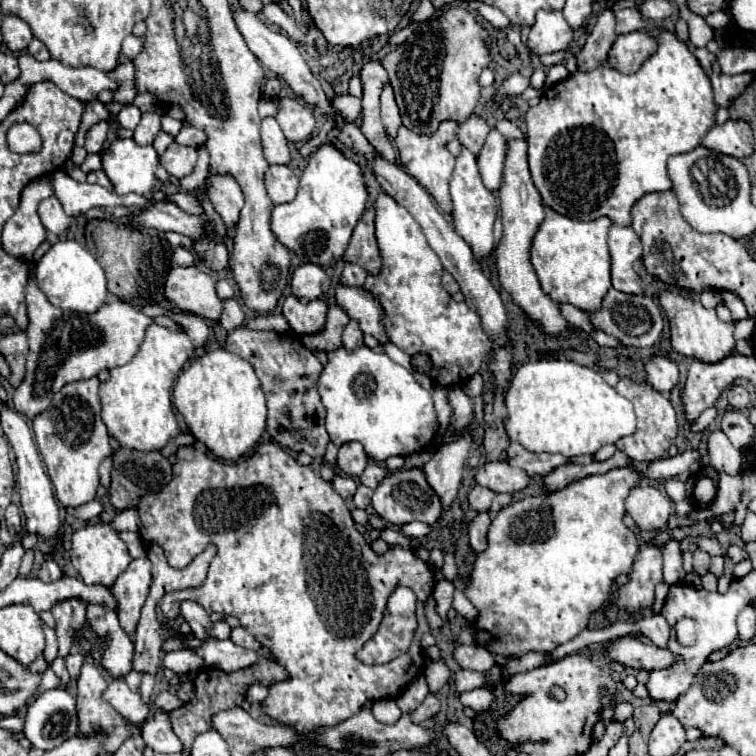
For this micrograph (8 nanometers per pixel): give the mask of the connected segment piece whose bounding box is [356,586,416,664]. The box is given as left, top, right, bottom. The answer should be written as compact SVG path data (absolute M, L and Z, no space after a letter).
M396 586L388 598L380 630L358 650L364 664L384 664L404 654L416 632L416 596L410 588Z

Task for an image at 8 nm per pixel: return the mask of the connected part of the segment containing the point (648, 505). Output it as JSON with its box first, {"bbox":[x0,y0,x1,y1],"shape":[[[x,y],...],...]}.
{"bbox":[626,484,672,530],"shape":[[[640,484],[630,490],[626,498],[626,512],[634,518],[640,530],[666,530],[668,516],[672,512],[672,500],[664,490],[652,484]]]}

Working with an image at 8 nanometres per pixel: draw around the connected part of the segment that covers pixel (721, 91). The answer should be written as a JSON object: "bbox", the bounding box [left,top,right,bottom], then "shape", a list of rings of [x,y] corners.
{"bbox":[708,74,752,108],"shape":[[[708,74],[712,88],[714,88],[714,102],[716,106],[728,108],[736,96],[740,96],[746,86],[752,82],[752,74],[738,74],[738,76],[728,76],[728,74]]]}

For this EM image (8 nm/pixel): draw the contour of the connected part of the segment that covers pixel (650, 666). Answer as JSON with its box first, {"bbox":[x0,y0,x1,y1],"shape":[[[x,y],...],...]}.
{"bbox":[606,636,676,672],"shape":[[[624,636],[612,642],[606,648],[606,656],[628,668],[648,670],[648,672],[660,670],[664,666],[672,666],[672,662],[676,662],[676,656],[670,650],[658,648],[654,644],[644,644],[642,640],[636,640],[632,636]]]}

